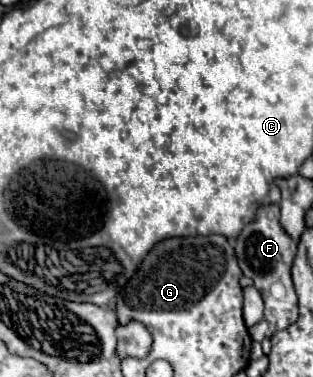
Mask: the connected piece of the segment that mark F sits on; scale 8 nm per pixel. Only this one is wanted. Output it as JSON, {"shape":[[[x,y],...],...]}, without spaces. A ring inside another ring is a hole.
{"shape":[[[269,203],[261,205],[255,211],[255,219],[243,227],[235,239],[235,253],[243,275],[253,279],[253,285],[263,295],[265,315],[263,319],[249,329],[253,341],[263,341],[273,337],[277,331],[293,325],[297,321],[297,295],[291,281],[291,265],[297,253],[295,241],[279,225],[279,205]]]}

